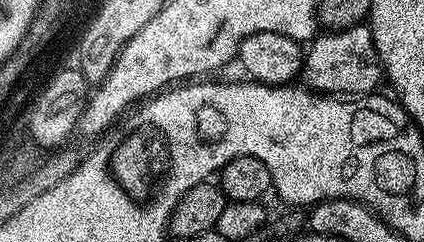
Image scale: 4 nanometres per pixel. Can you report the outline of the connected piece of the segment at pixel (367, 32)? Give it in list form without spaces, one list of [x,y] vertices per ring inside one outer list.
[[[360,24],[320,33],[306,47],[301,78],[310,89],[323,96],[366,96],[378,91],[379,81],[382,83],[385,75],[373,44],[370,25]]]

